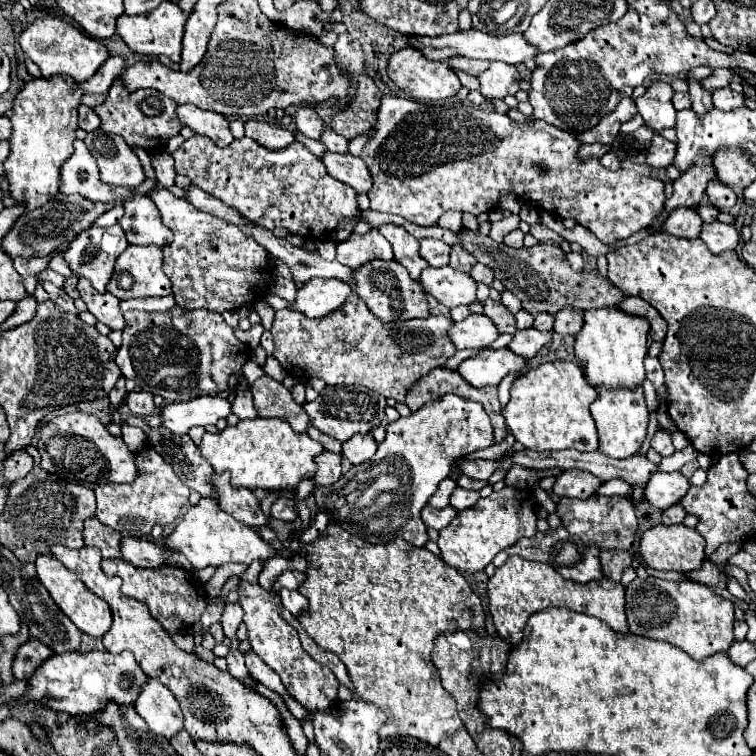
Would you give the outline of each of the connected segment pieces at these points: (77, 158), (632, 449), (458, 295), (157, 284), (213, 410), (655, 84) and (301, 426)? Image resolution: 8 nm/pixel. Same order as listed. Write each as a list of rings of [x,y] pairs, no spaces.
[[[74,141],[74,155],[62,165],[62,193],[72,195],[78,193],[94,203],[126,203],[134,197],[134,189],[130,187],[110,187],[102,183],[96,159],[84,141]]]
[[[598,387],[598,399],[590,405],[590,411],[598,429],[600,453],[610,457],[630,457],[638,453],[648,427],[648,409],[642,387],[638,387],[638,391],[606,391],[604,387]]]
[[[450,265],[438,269],[424,269],[420,283],[426,289],[426,293],[436,297],[448,309],[458,305],[470,305],[472,301],[476,301],[476,281],[468,273],[460,273]]]
[[[128,245],[128,249],[116,259],[114,275],[108,283],[108,293],[118,299],[130,297],[162,297],[172,295],[170,277],[162,271],[162,247],[156,245]]]
[[[198,397],[184,403],[168,403],[158,413],[162,427],[176,435],[186,435],[194,425],[210,425],[230,415],[230,403],[222,397]]]
[[[654,79],[646,93],[636,99],[638,113],[644,117],[644,123],[660,133],[664,127],[674,127],[676,123],[676,109],[672,105],[674,89],[670,83],[662,79]]]
[[[262,375],[252,383],[250,391],[254,395],[254,407],[260,417],[280,417],[290,423],[294,431],[306,431],[310,423],[308,415],[304,407],[292,399],[290,391],[282,383],[274,381],[268,375]]]

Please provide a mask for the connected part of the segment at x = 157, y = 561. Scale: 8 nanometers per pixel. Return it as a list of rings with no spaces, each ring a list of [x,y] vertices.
[[[122,539],[122,559],[136,563],[136,567],[162,567],[170,559],[170,549],[166,545],[158,545],[148,539]]]

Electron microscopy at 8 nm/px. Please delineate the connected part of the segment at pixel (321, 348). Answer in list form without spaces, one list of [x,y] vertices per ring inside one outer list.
[[[358,295],[326,317],[310,319],[294,309],[276,311],[272,337],[274,357],[294,377],[320,377],[328,385],[364,385],[384,397],[404,401],[406,389],[430,369],[442,367],[454,353],[448,335],[454,321],[444,315],[410,319],[406,323],[382,323],[370,315]]]

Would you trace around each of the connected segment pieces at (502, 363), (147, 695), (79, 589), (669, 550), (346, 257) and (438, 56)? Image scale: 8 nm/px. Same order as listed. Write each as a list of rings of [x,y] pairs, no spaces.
[[[508,347],[502,349],[482,349],[478,355],[462,361],[458,371],[474,387],[498,385],[508,373],[518,373],[526,369],[528,359],[516,355]]]
[[[148,679],[146,687],[134,703],[134,709],[138,711],[138,715],[142,715],[150,731],[158,737],[172,739],[174,735],[178,735],[178,731],[184,729],[184,717],[178,701],[166,685],[154,679]]]
[[[40,555],[36,559],[36,571],[38,571],[38,579],[42,581],[42,585],[48,589],[50,597],[54,599],[54,603],[60,607],[60,611],[88,637],[100,639],[108,633],[108,627],[112,625],[112,611],[110,605],[100,599],[98,595],[94,595],[70,569],[66,569],[56,557],[52,555]]]
[[[656,525],[644,531],[640,541],[640,555],[648,567],[658,571],[690,573],[702,567],[704,537],[696,529],[684,525]]]
[[[368,231],[366,235],[350,235],[346,241],[338,243],[336,259],[348,267],[360,267],[370,259],[392,260],[393,251],[390,243],[380,235],[380,231]]]
[[[466,31],[466,33],[440,35],[440,37],[410,37],[410,45],[416,49],[422,49],[422,53],[434,61],[448,61],[454,55],[464,55],[468,59],[488,59],[488,61],[504,61],[504,63],[518,65],[538,55],[538,47],[532,45],[522,33],[494,37],[494,35],[480,33],[480,31]]]

